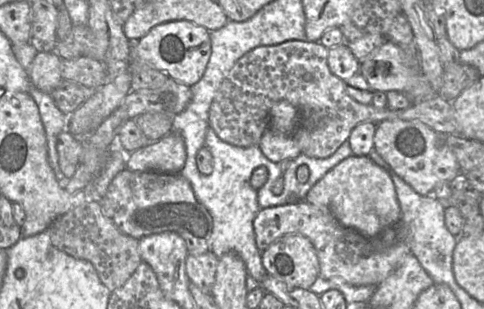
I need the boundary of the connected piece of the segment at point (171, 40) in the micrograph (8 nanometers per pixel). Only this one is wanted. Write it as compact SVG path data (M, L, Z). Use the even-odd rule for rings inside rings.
M186 20L159 24L144 37L132 42L131 60L139 58L164 72L169 78L189 87L203 77L212 53L210 31Z

